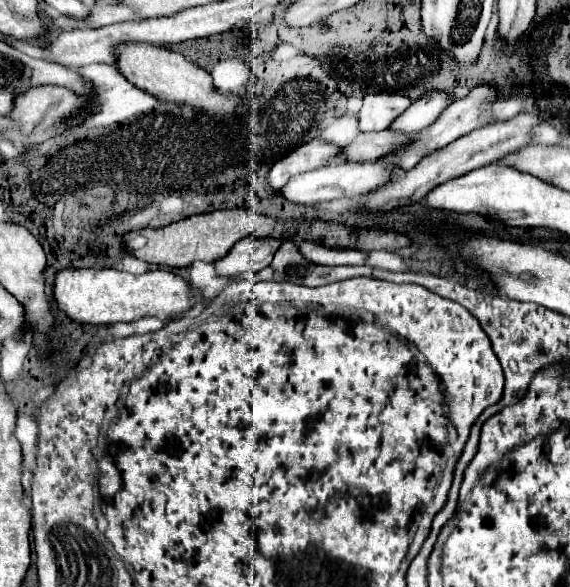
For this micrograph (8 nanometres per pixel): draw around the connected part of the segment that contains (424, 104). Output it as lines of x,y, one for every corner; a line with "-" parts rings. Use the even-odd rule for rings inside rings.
431,91
425,93
423,97
419,97
417,101
411,103
411,107
397,117
397,123
391,125
391,129
395,131
403,131
403,133
419,133
425,127
433,125
437,121
437,115
441,115
441,111
451,103
449,95
445,91

